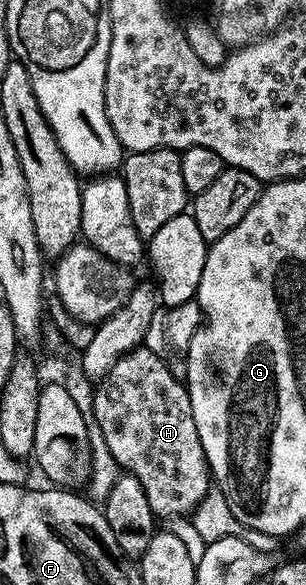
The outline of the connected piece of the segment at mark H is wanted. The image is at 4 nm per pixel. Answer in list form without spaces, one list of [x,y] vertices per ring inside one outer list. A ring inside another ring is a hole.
[[[138,348],[132,350],[130,354],[124,354],[96,383],[97,391],[93,394],[93,414],[91,410],[92,421],[99,424],[99,432],[103,432],[103,440],[107,440],[107,448],[111,448],[111,456],[115,456],[118,467],[120,467],[124,473],[133,474],[135,480],[139,480],[139,484],[143,484],[143,492],[147,492],[147,504],[151,504],[154,514],[161,520],[192,515],[200,502],[204,500],[205,494],[211,489],[209,465],[205,459],[203,444],[199,440],[199,432],[195,428],[195,416],[191,412],[191,400],[189,399],[188,389],[178,375],[176,378],[176,376],[169,371],[169,366],[164,362],[165,360],[162,355],[144,348]]]

